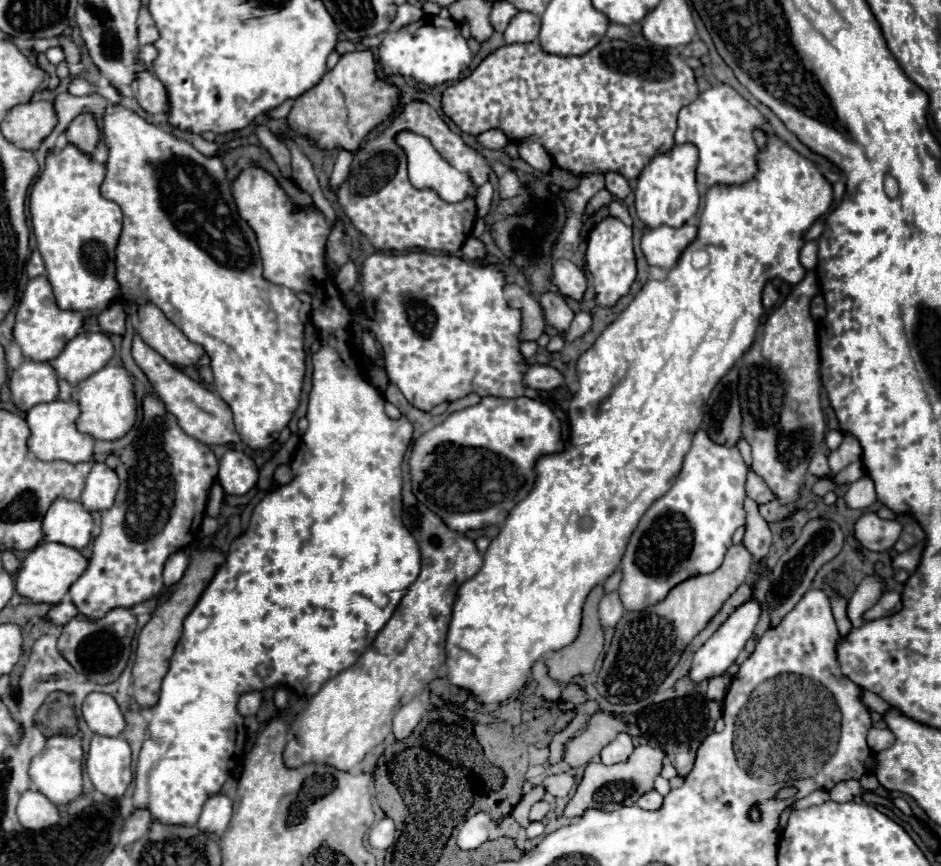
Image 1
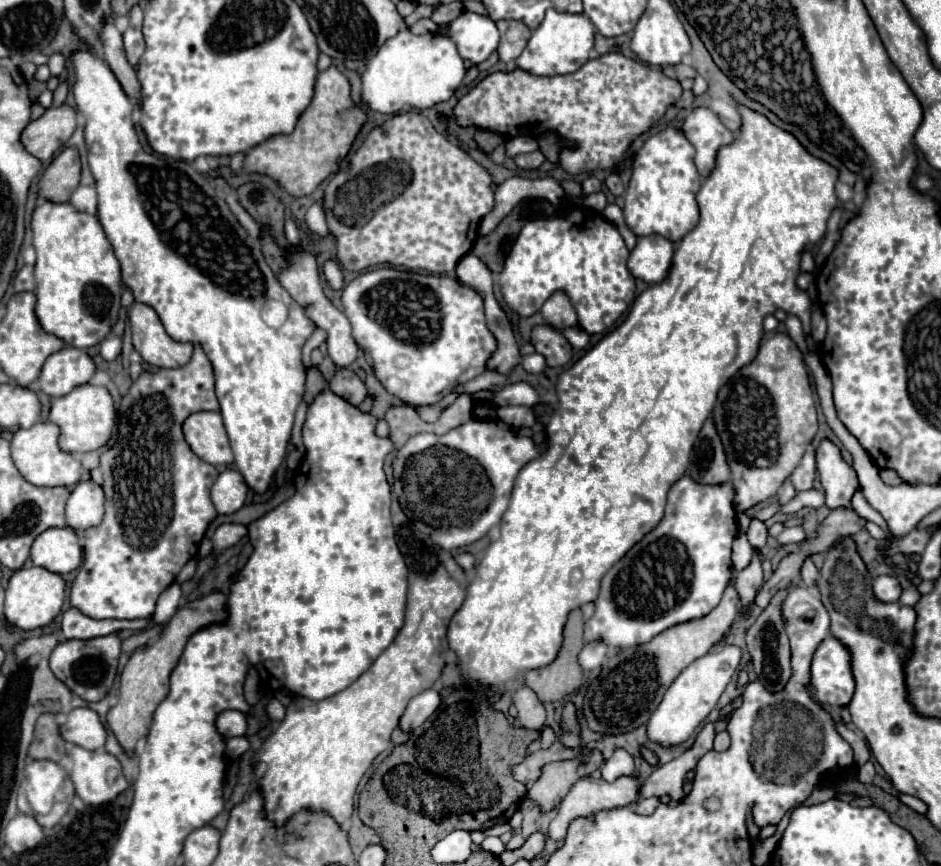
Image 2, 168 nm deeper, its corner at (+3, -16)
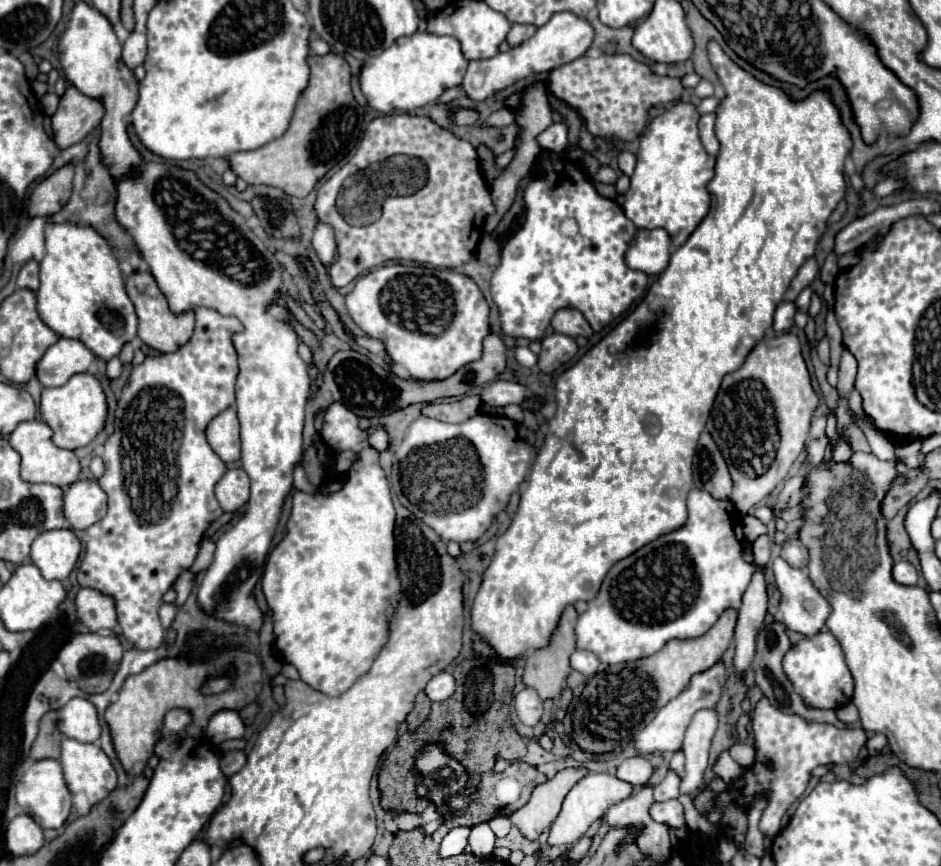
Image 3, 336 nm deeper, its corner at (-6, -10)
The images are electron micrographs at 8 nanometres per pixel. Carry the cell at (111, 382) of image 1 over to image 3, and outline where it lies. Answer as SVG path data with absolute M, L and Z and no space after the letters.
M75 374L65 386L45 388L41 394L41 416L53 428L53 442L59 448L77 450L87 446L105 426L107 420L107 396L101 382L91 374Z

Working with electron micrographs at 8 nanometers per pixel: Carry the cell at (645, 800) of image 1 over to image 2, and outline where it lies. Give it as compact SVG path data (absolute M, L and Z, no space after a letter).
M652 796L652 798L638 800L638 802L636 802L636 806L634 806L634 810L636 810L636 812L640 812L640 814L652 814L652 812L658 808L658 804L660 804L660 800L658 800L656 796Z

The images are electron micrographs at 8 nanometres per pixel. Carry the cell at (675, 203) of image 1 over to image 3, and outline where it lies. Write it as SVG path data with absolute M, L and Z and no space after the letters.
M675 104L671 110L663 112L657 116L643 132L641 136L641 146L637 152L637 166L631 176L631 188L625 194L623 210L625 216L637 226L637 228L665 228L669 236L673 238L673 246L681 246L689 234L697 228L697 224L707 216L709 212L709 192L707 192L707 182L713 178L713 168L715 168L715 158L709 156L699 140L699 112L693 104Z

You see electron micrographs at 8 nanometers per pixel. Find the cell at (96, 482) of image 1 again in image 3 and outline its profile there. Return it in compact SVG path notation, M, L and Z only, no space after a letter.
M77 480L65 490L65 516L75 530L85 530L105 516L107 498L97 480Z

